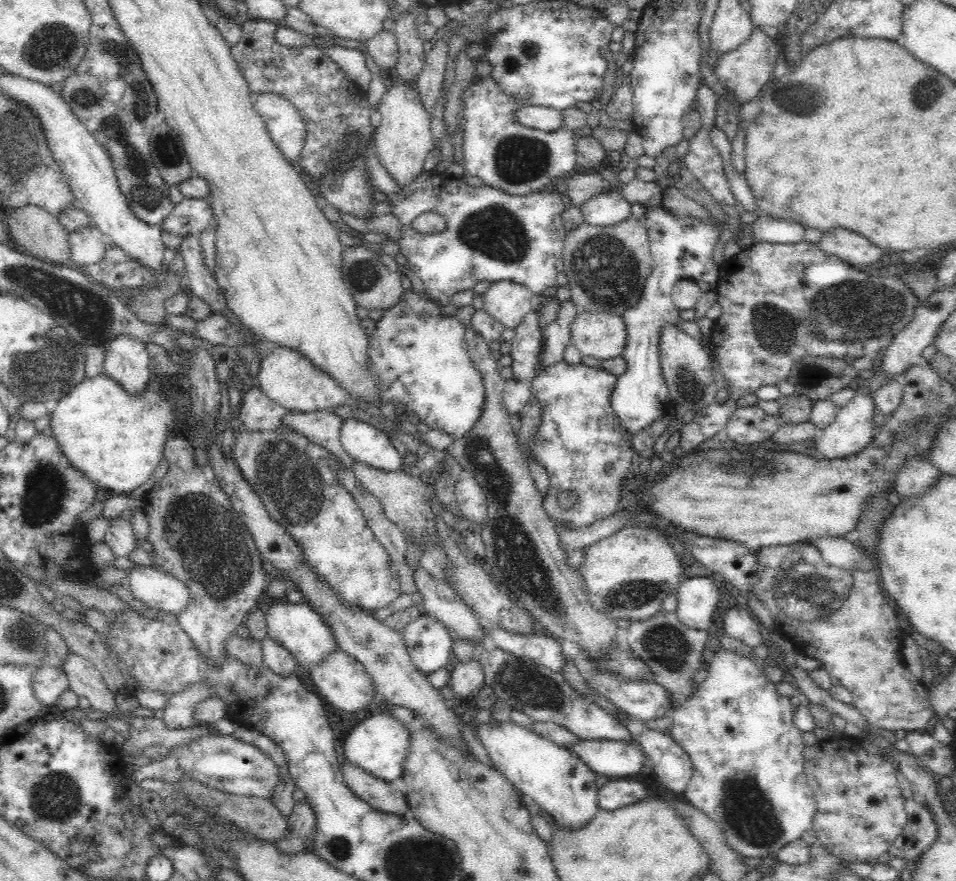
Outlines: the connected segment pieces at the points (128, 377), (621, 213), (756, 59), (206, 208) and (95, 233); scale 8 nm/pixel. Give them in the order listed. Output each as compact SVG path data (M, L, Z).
M122 334L116 336L106 347L103 359L105 374L121 384L128 392L142 392L146 388L151 372L146 343Z
M610 187L590 197L581 207L584 222L598 227L620 224L631 216L631 202Z
M754 27L751 35L740 46L718 56L716 66L713 68L714 75L729 92L736 94L742 104L761 94L764 87L772 81L772 68L776 64L775 56L782 51L777 39L778 37L772 39L767 36L760 27Z
M185 197L176 203L161 227L166 232L178 236L198 235L206 230L213 220L213 212L208 197Z
M94 224L69 233L70 264L76 268L96 264L104 258L110 239Z

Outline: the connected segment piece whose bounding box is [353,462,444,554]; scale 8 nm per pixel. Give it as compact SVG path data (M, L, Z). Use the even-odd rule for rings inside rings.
M354 462L353 471L360 484L380 501L386 518L400 527L406 538L406 544L416 546L422 554L429 544L444 548L436 527L435 515L430 509L431 496L424 476L409 476L401 470L394 472L378 470L358 462Z

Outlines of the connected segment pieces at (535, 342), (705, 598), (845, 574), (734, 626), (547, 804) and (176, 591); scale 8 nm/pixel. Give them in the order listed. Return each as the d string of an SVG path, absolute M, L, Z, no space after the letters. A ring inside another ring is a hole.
M537 306L528 312L519 326L515 329L516 336L511 341L510 355L514 359L513 377L530 384L543 368L539 366L541 351L543 350L543 330L538 325Z
M704 576L687 577L679 584L677 588L677 617L680 622L693 629L708 630L712 624L712 616L714 611L720 605L720 590L716 588L716 584L710 578Z
M814 537L806 541L806 544L812 546L795 550L794 546L780 545L757 551L760 579L757 580L754 593L770 610L776 630L782 638L791 642L793 652L798 652L802 657L814 658L828 671L831 678L838 678L840 684L852 693L853 705L872 726L891 737L897 730L923 731L930 718L937 717L936 712L930 704L928 688L903 663L901 642L905 634L896 621L897 613L882 593L876 561L870 559L857 542L850 542L844 537ZM820 552L822 556L826 552L832 556L830 566L822 564Z
M743 603L742 606L730 608L724 616L724 634L751 648L760 646L763 643L760 626L752 617L753 614Z
M489 721L479 724L476 730L494 767L526 797L526 800L534 801L541 812L546 812L553 826L563 832L576 832L596 818L599 810L596 772L590 770L572 750L560 747L512 722L496 725Z
M137 566L127 570L127 586L133 596L151 609L177 617L192 600L188 587L155 567Z

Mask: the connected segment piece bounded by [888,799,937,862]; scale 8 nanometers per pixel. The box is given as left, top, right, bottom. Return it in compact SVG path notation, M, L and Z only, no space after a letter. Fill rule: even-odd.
M915 799L905 802L907 823L901 834L894 840L888 854L913 862L937 840L937 826L926 808Z

